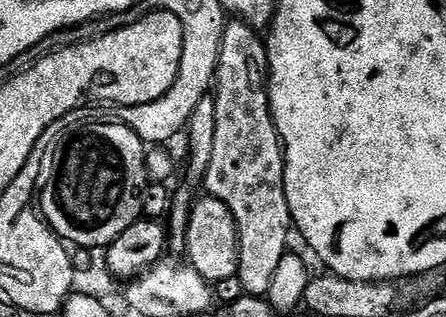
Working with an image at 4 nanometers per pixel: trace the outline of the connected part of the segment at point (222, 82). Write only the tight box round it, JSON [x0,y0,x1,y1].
[202,20,294,298]

